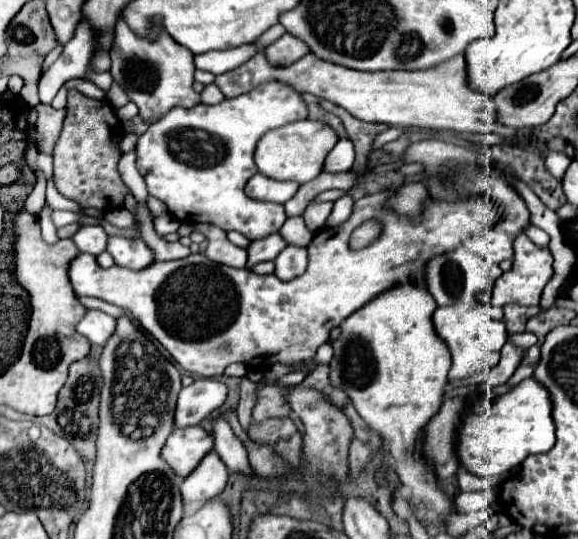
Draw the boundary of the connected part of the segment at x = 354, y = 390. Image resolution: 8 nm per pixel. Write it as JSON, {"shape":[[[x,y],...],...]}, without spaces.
{"shape":[[[405,282],[397,284],[381,294],[377,298],[369,300],[361,310],[355,310],[349,318],[341,322],[341,334],[337,340],[331,342],[335,354],[329,362],[331,374],[329,380],[333,386],[343,388],[343,392],[351,398],[355,410],[361,414],[361,418],[381,434],[381,438],[391,442],[391,456],[397,460],[395,472],[399,474],[399,480],[403,486],[409,488],[409,498],[429,522],[439,522],[445,514],[453,512],[453,506],[447,498],[447,494],[441,490],[439,482],[431,474],[429,466],[415,454],[415,444],[421,436],[423,426],[429,422],[433,414],[437,414],[445,386],[447,386],[447,372],[451,366],[449,358],[449,346],[437,338],[433,330],[433,310],[437,308],[437,302],[433,302],[433,296],[429,294],[425,284],[419,282]]]}

